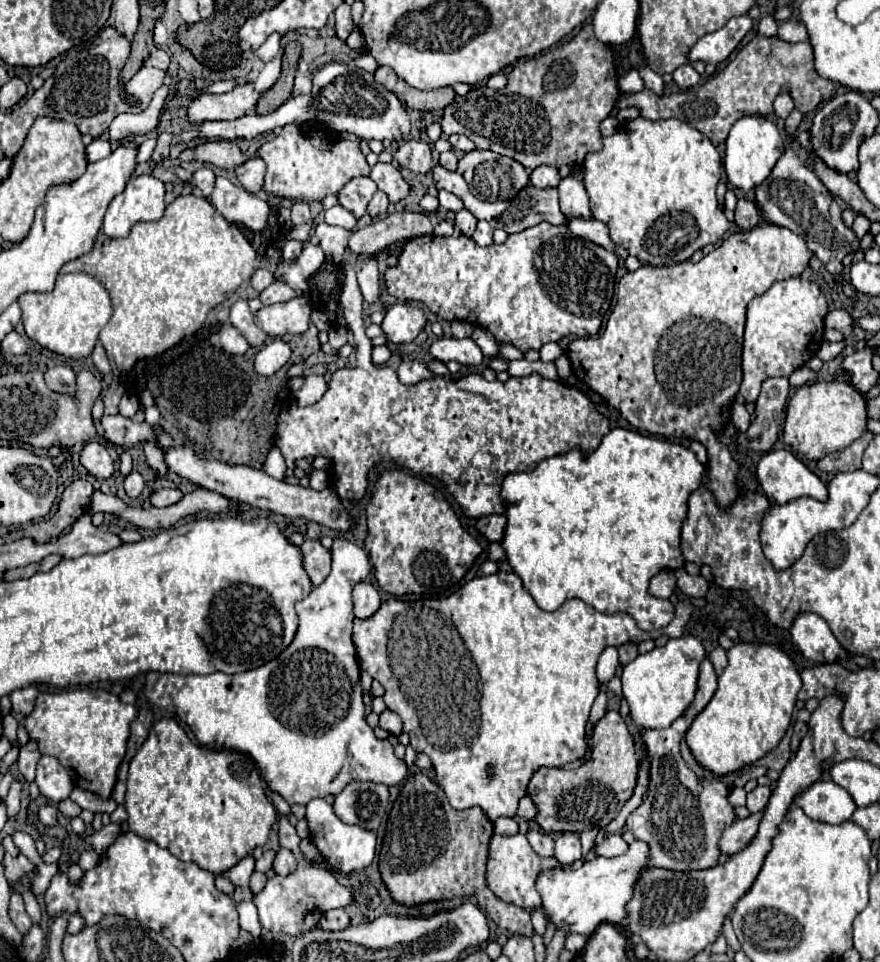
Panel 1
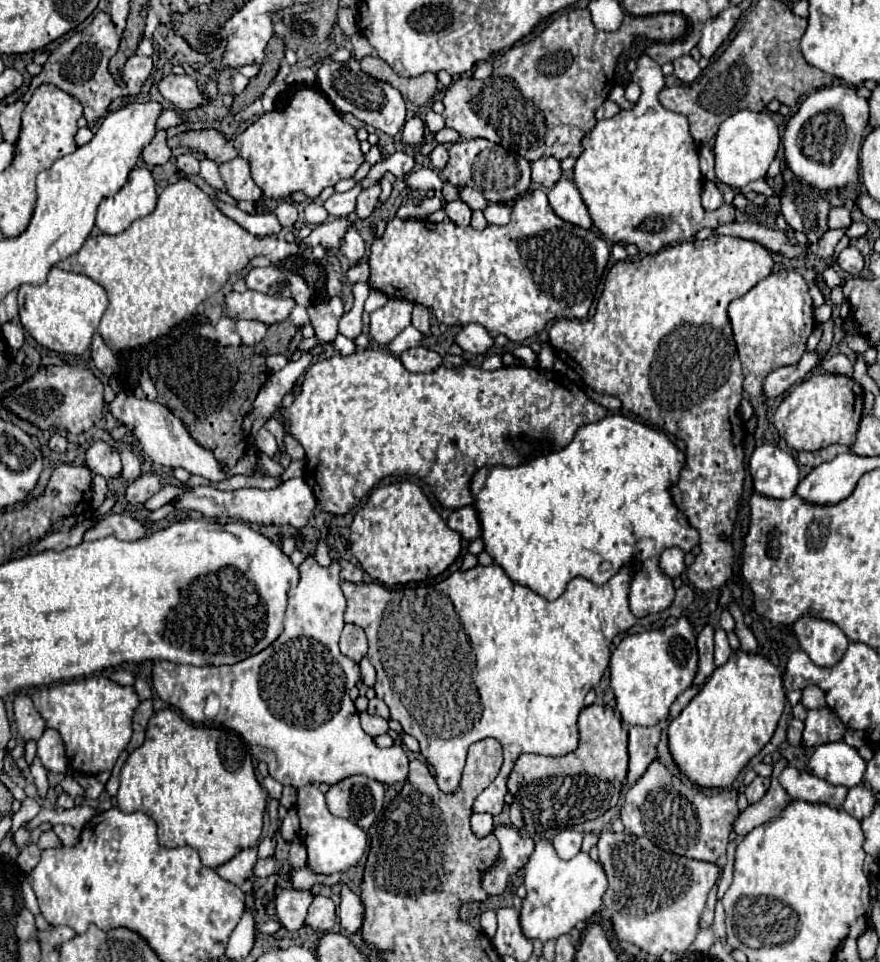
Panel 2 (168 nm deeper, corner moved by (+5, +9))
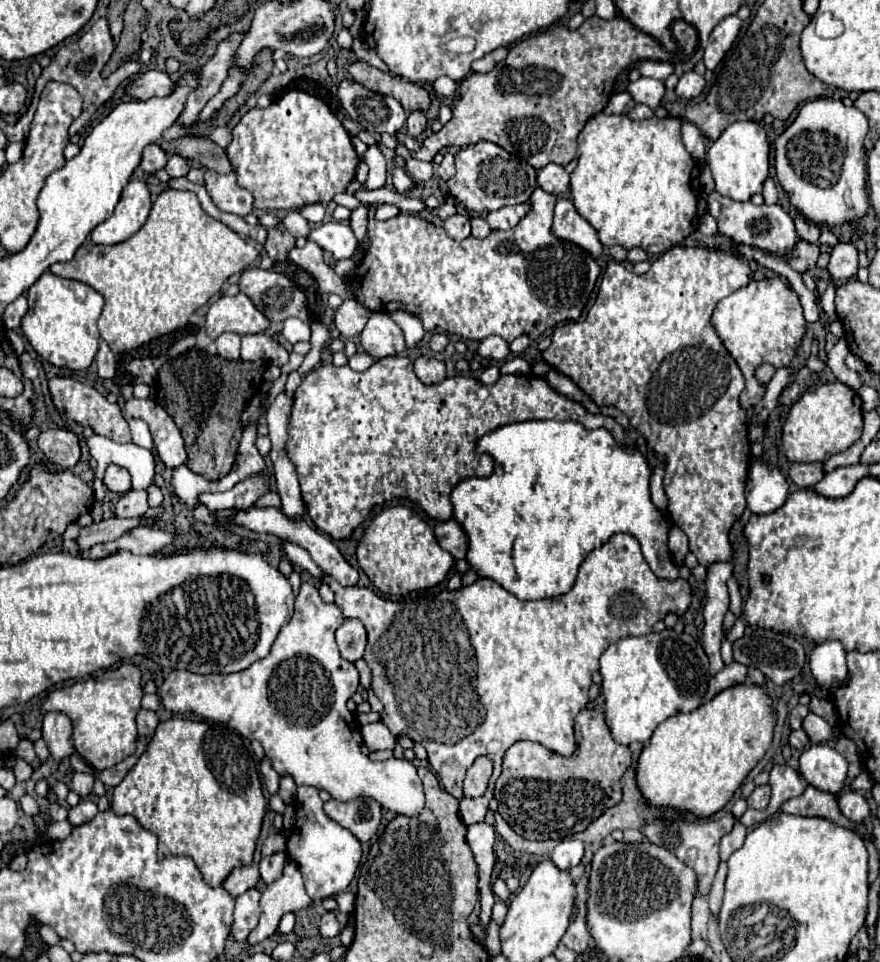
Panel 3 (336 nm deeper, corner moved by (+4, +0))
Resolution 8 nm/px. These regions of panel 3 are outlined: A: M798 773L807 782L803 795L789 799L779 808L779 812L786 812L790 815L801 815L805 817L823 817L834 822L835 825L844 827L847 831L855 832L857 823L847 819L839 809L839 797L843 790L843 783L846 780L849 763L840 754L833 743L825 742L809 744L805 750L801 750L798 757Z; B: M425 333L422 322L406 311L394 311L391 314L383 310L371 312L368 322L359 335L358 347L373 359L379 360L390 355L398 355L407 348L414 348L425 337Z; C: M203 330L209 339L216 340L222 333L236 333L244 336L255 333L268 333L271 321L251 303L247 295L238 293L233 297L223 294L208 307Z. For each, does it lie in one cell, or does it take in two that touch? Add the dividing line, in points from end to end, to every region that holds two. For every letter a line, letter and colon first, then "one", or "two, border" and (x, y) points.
A: two, border (807, 784), (812, 784), (822, 790), (840, 792)
B: two, border (390, 314), (389, 316), (403, 333), (407, 347)
C: one

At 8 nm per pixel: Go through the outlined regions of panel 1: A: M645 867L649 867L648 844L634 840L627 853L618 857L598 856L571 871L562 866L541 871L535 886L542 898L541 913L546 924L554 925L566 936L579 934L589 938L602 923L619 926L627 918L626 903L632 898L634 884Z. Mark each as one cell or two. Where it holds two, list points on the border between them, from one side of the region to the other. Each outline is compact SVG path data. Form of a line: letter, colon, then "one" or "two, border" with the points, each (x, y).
A: one

